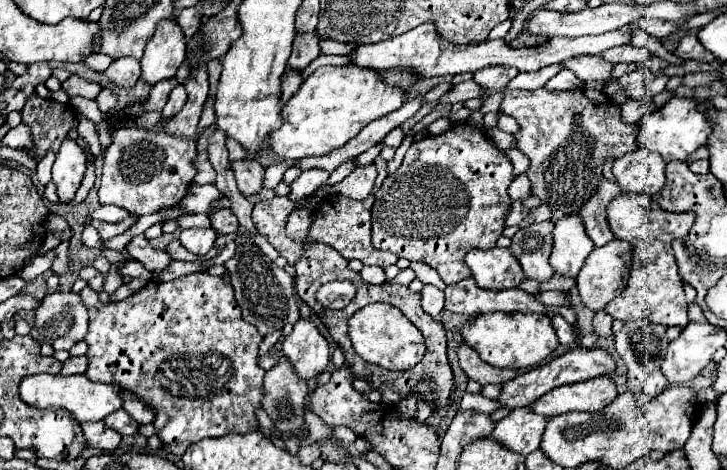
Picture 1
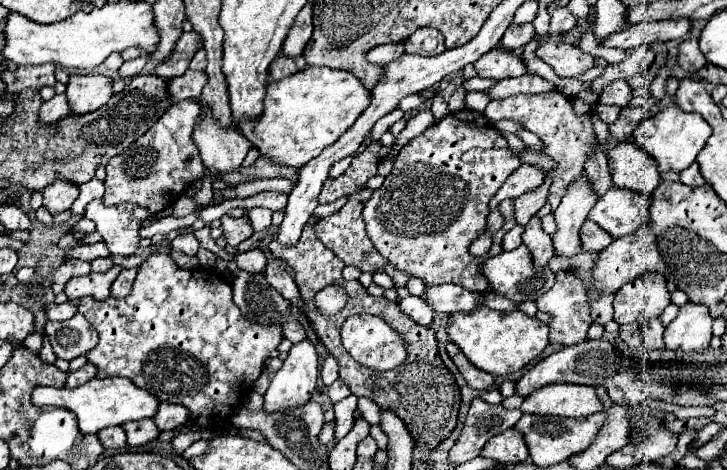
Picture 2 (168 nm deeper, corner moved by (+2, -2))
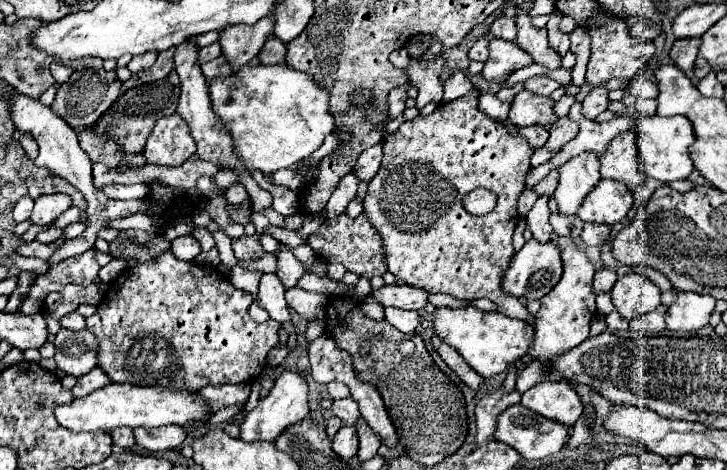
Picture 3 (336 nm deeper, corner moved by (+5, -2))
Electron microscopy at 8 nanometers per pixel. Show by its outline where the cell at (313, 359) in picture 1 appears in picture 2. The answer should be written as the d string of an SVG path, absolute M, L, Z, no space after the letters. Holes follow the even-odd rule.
M304 338L294 344L284 360L284 366L274 374L264 398L264 408L274 412L286 406L306 404L316 388L318 352L314 344Z

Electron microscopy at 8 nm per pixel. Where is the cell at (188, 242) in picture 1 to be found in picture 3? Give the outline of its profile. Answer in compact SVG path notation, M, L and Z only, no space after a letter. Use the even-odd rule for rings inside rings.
M187 234L187 236L179 236L179 238L175 238L171 242L171 252L173 252L175 258L185 260L185 262L191 262L193 258L199 256L201 246L199 246L199 242L191 234Z

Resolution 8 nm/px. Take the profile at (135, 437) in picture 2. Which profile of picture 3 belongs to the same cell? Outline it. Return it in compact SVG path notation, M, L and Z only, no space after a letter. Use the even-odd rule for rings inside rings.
M174 424L151 428L151 430L135 428L133 432L135 432L137 444L139 444L141 448L151 450L151 452L177 448L177 446L187 438L187 432L183 430L183 427Z

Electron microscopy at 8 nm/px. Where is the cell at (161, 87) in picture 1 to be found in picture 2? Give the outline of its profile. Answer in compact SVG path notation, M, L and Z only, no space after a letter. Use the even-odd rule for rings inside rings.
M188 70L182 76L168 78L166 80L166 90L168 90L168 96L172 96L172 100L198 98L204 84L206 84L206 72Z

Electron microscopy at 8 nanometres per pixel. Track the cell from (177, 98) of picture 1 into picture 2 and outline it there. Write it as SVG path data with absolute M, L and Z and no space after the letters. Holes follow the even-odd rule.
M186 98L174 102L162 118L140 138L136 138L120 156L114 156L106 164L106 194L102 202L106 206L116 206L120 202L130 202L146 208L150 214L158 214L174 204L192 182L204 176L204 164L200 160L200 152L192 140L192 130L196 124L196 116L200 114L200 106L194 98Z

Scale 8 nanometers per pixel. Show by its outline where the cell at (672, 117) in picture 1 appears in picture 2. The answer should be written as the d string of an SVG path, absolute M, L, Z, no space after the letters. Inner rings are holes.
M672 104L668 108L662 108L654 116L646 118L638 126L638 130L634 130L632 136L634 136L634 144L644 148L658 162L660 174L668 172L668 170L680 172L680 170L688 168L696 160L698 152L704 148L704 144L710 136L710 126L706 124L706 120L700 114L696 114L696 112L688 114L688 112L680 110L676 104Z

